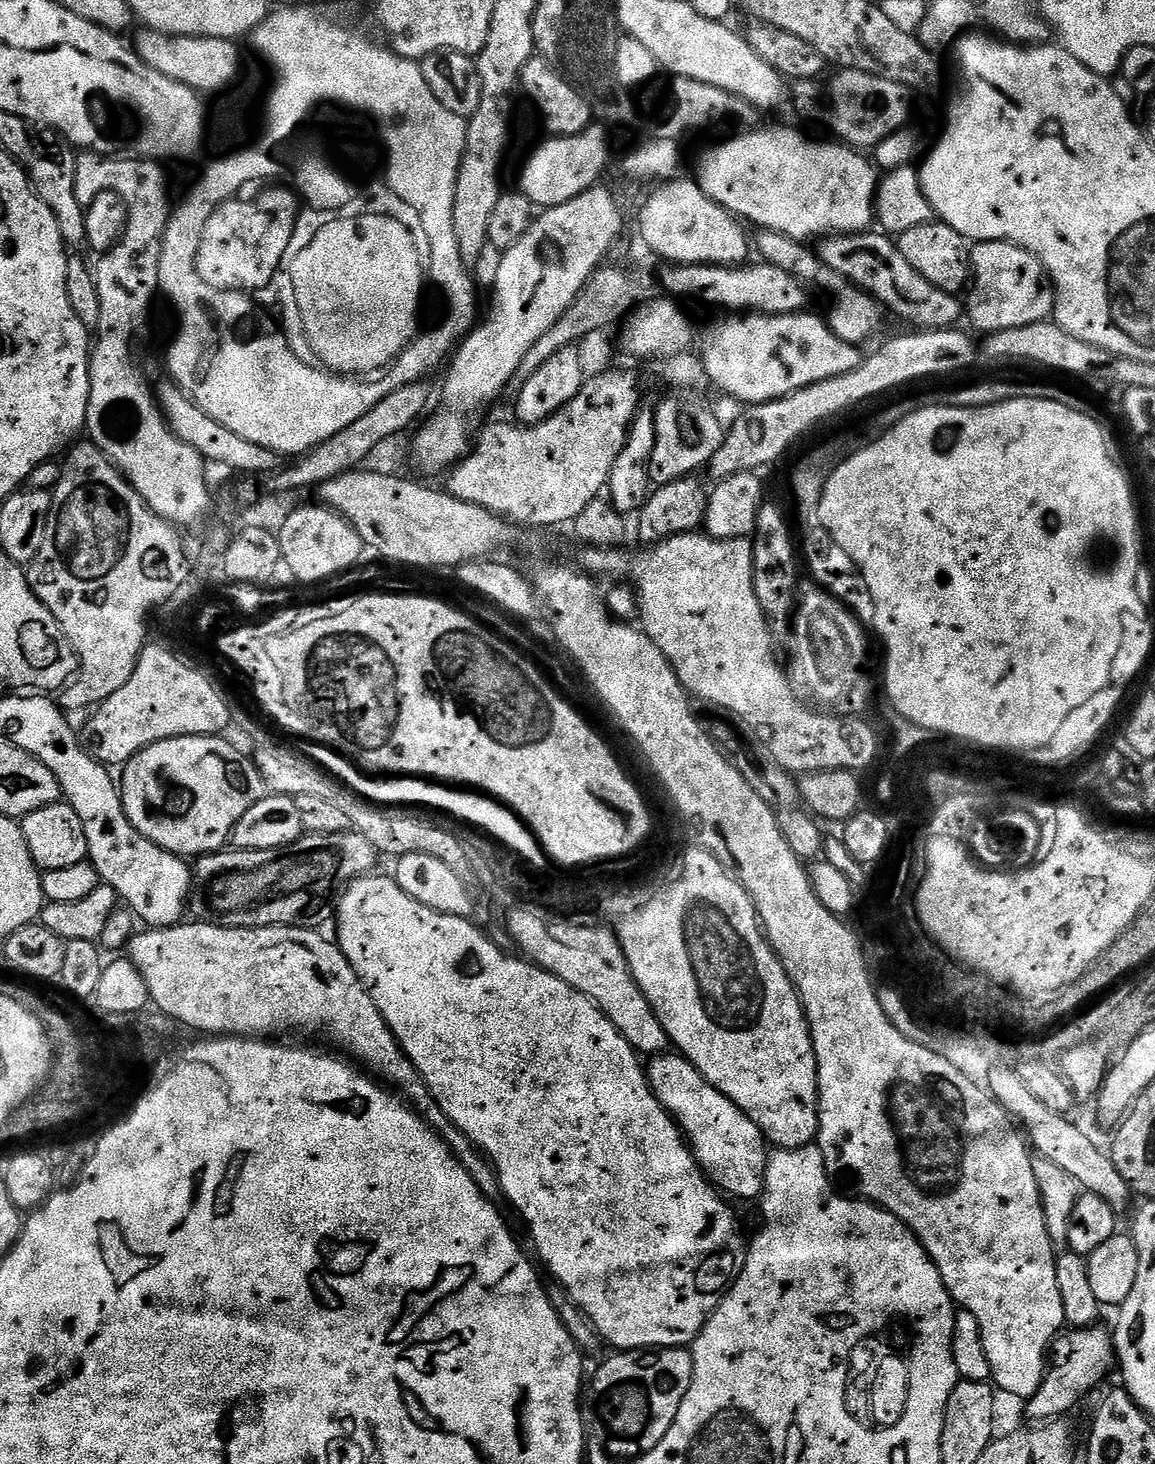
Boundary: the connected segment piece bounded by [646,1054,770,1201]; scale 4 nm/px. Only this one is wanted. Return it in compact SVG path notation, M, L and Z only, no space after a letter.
M661 1054L651 1057L646 1071L652 1093L684 1133L705 1176L729 1197L759 1201L764 1194L764 1171L768 1168L770 1148L758 1126L754 1126L748 1115L734 1106L726 1094L710 1086L685 1056Z

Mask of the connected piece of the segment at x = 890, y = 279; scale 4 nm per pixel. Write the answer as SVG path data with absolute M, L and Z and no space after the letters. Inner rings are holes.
M876 230L855 236L830 236L821 239L818 255L835 276L855 284L879 302L881 309L893 312L900 320L916 330L952 330L962 320L962 300L932 285L910 266L896 248L896 240ZM880 235L880 236L879 236ZM820 247L820 248L819 248Z

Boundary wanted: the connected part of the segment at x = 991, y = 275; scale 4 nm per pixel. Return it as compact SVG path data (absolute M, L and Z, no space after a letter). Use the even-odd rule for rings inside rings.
M986 240L971 249L967 294L966 320L983 334L1043 324L1054 312L1054 293L1044 267L1027 250L1006 240Z

